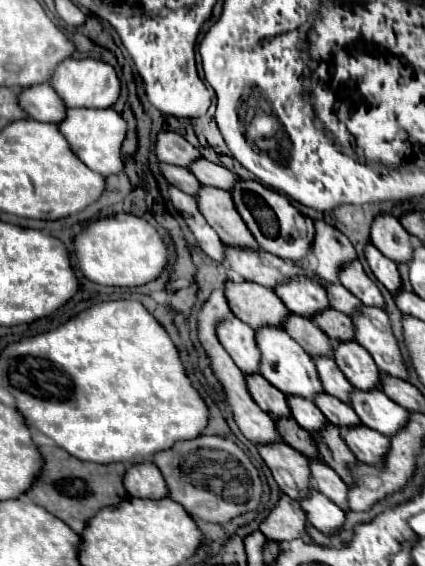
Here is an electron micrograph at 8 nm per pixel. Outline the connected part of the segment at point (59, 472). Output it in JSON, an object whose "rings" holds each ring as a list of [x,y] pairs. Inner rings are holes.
{"rings":[[[40,446],[42,456],[46,460],[42,476],[32,486],[32,490],[24,496],[26,500],[32,500],[34,504],[50,510],[54,516],[64,518],[68,526],[74,526],[74,532],[82,532],[88,524],[88,520],[104,506],[116,506],[128,498],[128,492],[124,488],[124,474],[126,464],[94,464],[94,462],[82,462],[74,456],[70,456],[66,450],[52,446]]]}

